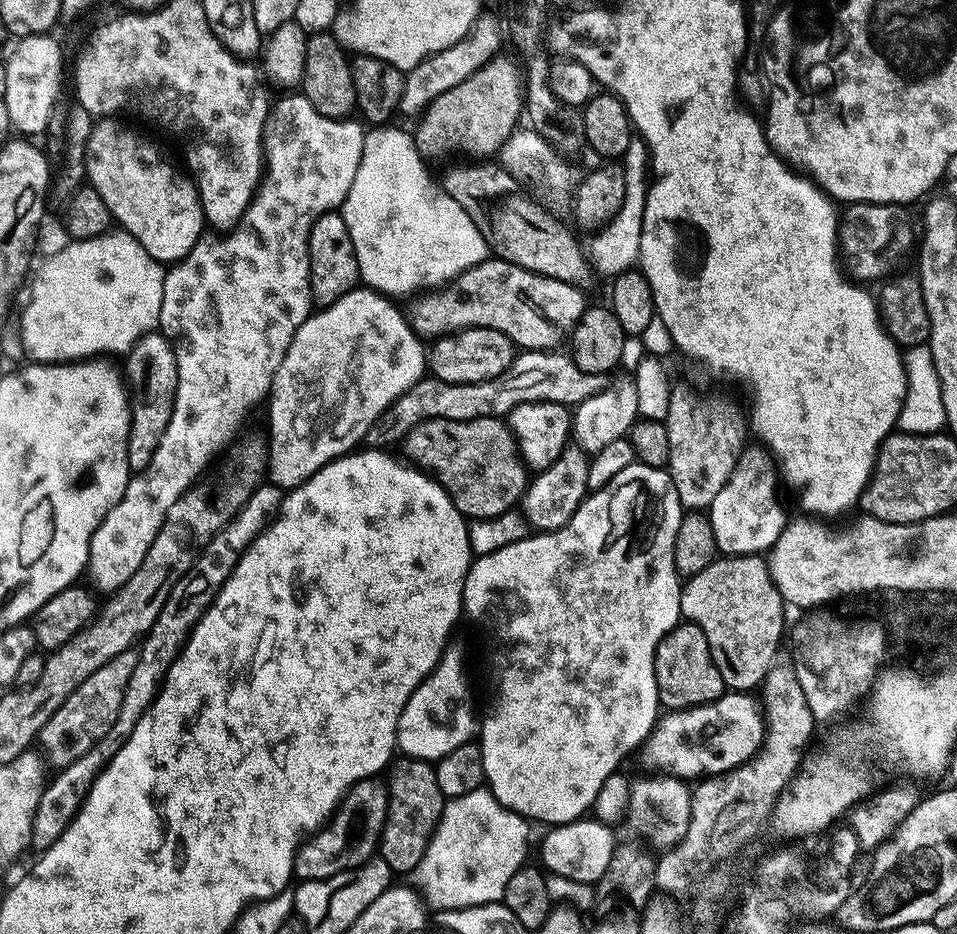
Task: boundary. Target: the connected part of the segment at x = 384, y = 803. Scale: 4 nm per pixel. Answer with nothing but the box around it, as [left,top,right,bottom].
[292,778,388,881]

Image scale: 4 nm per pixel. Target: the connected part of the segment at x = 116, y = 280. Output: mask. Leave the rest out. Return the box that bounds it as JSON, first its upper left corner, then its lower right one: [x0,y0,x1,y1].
[18,230,165,364]

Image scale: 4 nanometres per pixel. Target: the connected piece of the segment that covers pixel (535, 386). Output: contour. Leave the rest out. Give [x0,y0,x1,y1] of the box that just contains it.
[366,350,608,450]

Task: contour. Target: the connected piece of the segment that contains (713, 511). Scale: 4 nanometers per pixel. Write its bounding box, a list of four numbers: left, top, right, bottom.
[706,447,786,556]

